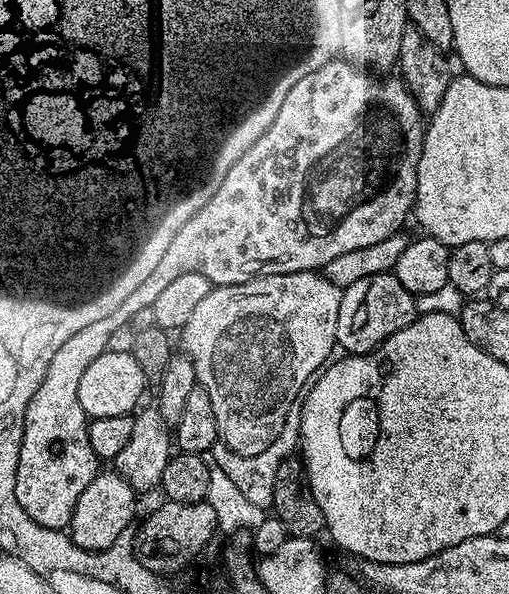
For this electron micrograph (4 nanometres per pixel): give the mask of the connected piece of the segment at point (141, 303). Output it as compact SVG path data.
M344 60L330 61L308 72L308 76L296 80L292 92L284 96L284 104L280 104L280 112L276 112L273 124L264 131L260 140L256 140L256 144L252 144L252 148L248 148L244 156L240 156L240 160L236 160L236 164L232 164L232 168L228 168L228 176L224 176L220 188L216 188L208 204L204 204L204 208L194 213L192 220L188 220L174 233L152 272L148 272L148 276L144 276L144 280L136 284L136 288L132 288L132 292L128 292L128 296L124 296L124 300L120 300L120 304L116 304L108 316L103 316L101 320L95 320L93 324L80 328L80 332L68 336L68 340L56 348L56 356L48 360L44 380L40 380L40 388L36 388L26 415L22 417L24 432L20 444L20 460L16 464L16 500L20 508L24 508L24 512L36 520L36 524L49 530L65 531L72 520L76 500L80 500L80 492L84 492L84 488L88 488L88 484L92 484L94 477L100 473L100 459L96 452L92 452L92 444L88 444L88 419L84 408L80 408L80 379L88 369L88 364L92 364L96 356L106 353L111 333L121 326L129 326L132 316L136 316L140 308L153 306L156 296L160 296L165 285L176 280L176 276L184 276L188 272L200 272L200 276L210 281L211 287L244 284L260 276L291 274L301 270L318 272L326 267L328 260L336 260L336 256L343 252L368 248L368 244L388 240L388 236L403 229L406 217L411 217L418 179L416 152L408 154L402 164L402 174L398 174L394 186L386 190L382 198L356 208L352 202L348 204L348 200L356 196L352 192L356 182L352 180L352 174L356 174L356 154L346 154L346 144L350 144L346 142L346 136L356 134L356 140L360 140L358 116L366 116L374 104L384 106L392 116L400 120L400 124L406 124L408 116L412 116L414 124L416 116L424 116L423 111L419 110L401 77L375 76L359 68L353 61L342 61Z

